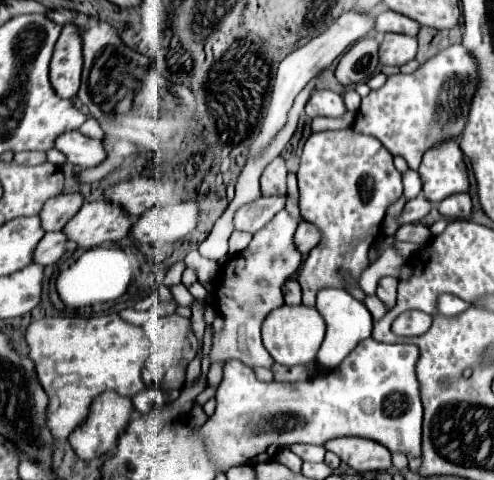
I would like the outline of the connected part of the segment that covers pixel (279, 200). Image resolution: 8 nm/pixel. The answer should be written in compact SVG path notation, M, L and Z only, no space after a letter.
M260 197L252 203L242 205L234 215L234 229L254 235L268 221L272 221L272 217L280 209L284 209L284 203L286 203L286 197Z

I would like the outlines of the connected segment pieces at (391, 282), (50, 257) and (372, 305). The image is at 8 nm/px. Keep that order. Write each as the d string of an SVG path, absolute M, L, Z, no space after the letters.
M382 277L378 281L378 297L388 305L394 307L396 305L396 287L398 287L398 279L394 277Z
M62 231L46 233L42 237L42 241L38 243L38 247L36 247L34 263L40 263L40 265L52 265L52 263L56 263L64 255L66 245L68 245L66 233L62 233Z
M366 297L366 299L364 299L364 305L366 305L368 311L372 313L374 321L380 321L380 319L384 317L384 313L388 313L386 305L384 305L380 299L376 299L376 297Z

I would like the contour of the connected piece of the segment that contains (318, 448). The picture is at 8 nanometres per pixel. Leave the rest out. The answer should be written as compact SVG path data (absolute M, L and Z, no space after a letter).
M288 445L302 461L324 461L326 449L322 445Z

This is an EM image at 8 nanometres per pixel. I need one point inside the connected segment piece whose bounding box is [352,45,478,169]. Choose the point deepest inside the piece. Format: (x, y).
(411, 113)

